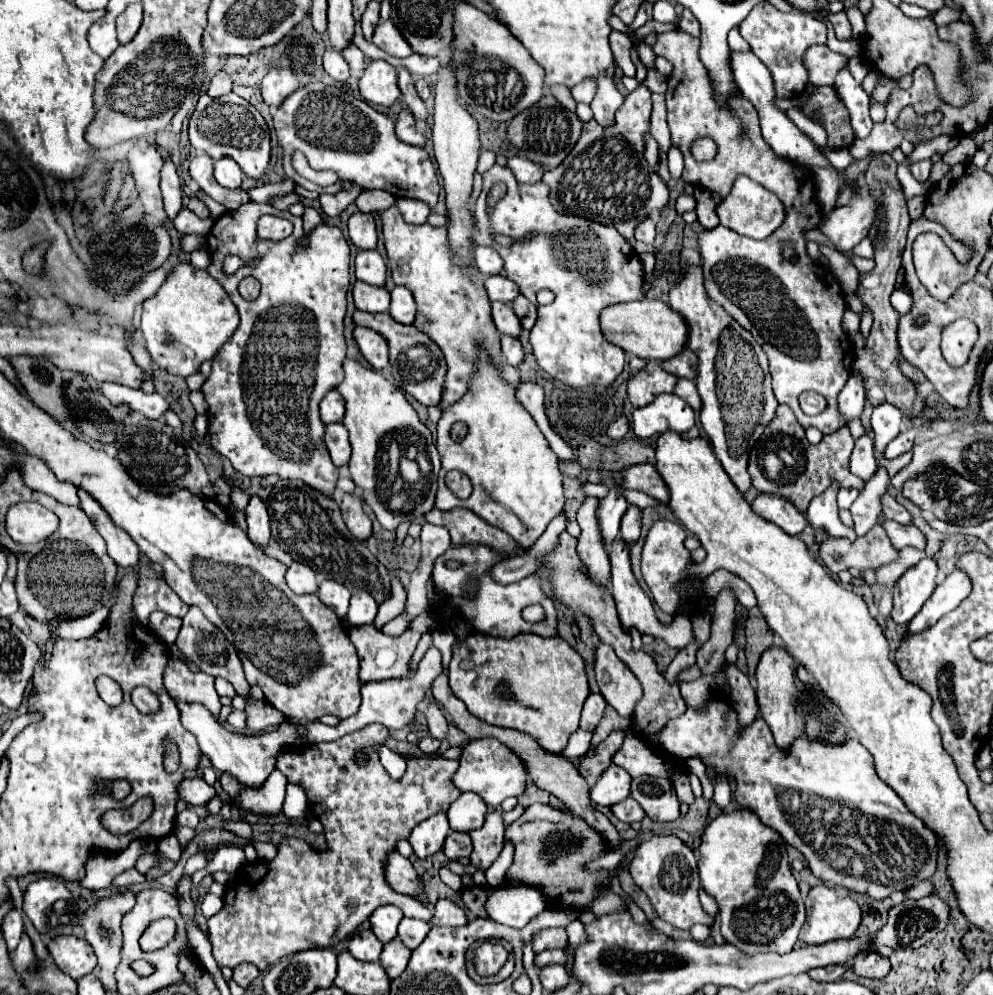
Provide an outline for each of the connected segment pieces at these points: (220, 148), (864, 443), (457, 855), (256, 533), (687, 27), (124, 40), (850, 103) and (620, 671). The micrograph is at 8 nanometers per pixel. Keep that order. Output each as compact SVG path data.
M224 94L220 98L200 96L188 126L190 144L196 150L206 152L210 158L232 158L250 178L260 178L270 162L270 132L262 114L244 98L236 94Z
M864 434L856 440L852 456L850 456L850 472L860 476L862 480L868 480L876 472L876 458L874 458L874 446L870 434Z
M450 832L446 842L444 842L444 854L450 860L460 860L460 858L468 858L472 852L472 842L470 836L464 832Z
M252 496L246 508L248 538L256 546L264 546L270 540L270 516L260 496Z
M688 8L682 12L678 28L680 28L680 30L684 30L684 32L688 32L688 34L692 34L692 36L698 36L698 34L700 34L700 26L698 26L698 22L696 22L694 14L692 14Z
M132 4L128 6L118 18L116 18L116 34L118 34L118 42L120 44L128 44L142 22L142 6L140 4Z
M848 66L840 68L834 80L834 90L838 92L840 100L850 112L852 118L852 128L856 132L856 138L866 138L874 126L870 112L868 112L868 94L856 80L852 78Z
M604 644L596 650L596 682L602 696L614 706L614 710L624 718L630 718L642 694L640 682L636 682L636 676L628 666L616 658L614 650Z

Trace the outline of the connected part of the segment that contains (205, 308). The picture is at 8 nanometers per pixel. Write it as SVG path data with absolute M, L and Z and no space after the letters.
M190 262L176 264L160 290L144 300L140 330L146 338L146 348L152 360L166 372L176 376L190 376L198 372L204 360L210 360L218 348L238 328L238 310L206 270L196 270Z

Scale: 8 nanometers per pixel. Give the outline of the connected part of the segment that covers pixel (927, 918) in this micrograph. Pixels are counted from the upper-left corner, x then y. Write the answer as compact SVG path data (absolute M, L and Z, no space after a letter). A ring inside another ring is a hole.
M926 896L920 900L900 902L898 906L892 906L888 912L886 926L872 936L872 948L892 948L892 950L904 950L904 948L918 948L924 942L932 940L936 934L940 934L948 924L948 904L942 902L938 896Z

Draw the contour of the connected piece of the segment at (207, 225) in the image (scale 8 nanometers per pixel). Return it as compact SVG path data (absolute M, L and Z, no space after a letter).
M182 208L178 212L178 216L172 220L174 228L180 232L180 234L198 234L198 236L206 236L212 228L212 220L206 218L206 220L200 220L194 212L190 212L188 208Z

